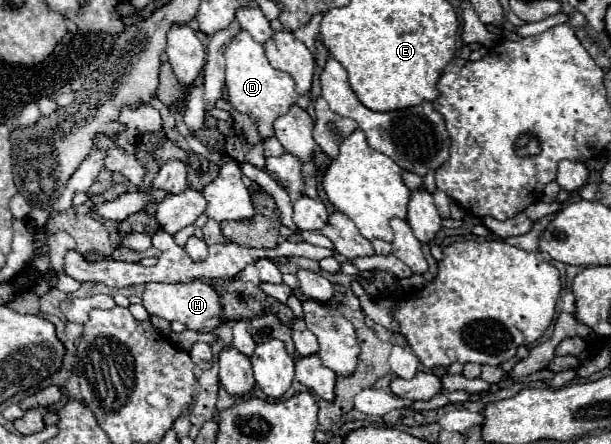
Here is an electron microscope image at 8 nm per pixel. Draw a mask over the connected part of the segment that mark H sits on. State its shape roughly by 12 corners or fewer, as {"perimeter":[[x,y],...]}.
{"perimeter":[[204,280],[150,282],[142,306],[168,322],[210,332],[222,324]]}

